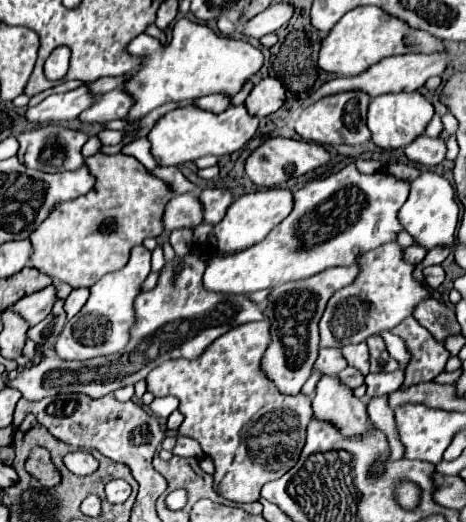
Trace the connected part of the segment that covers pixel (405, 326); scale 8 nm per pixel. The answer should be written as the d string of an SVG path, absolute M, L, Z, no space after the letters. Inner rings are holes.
M413 317L401 321L397 327L391 329L391 333L399 335L405 341L411 355L411 361L405 367L405 381L401 385L403 389L431 381L445 369L449 351L441 343L437 343L429 335L429 331L423 329Z

